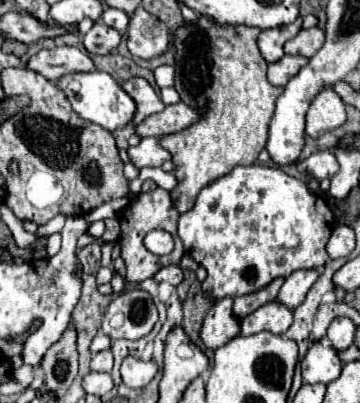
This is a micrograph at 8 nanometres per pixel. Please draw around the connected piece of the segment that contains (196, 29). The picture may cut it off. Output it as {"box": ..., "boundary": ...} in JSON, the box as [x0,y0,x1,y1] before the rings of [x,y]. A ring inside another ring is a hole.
{"box":[159,17,281,213],"boundary":[[[199,17],[195,25],[185,23],[177,29],[173,37],[175,45],[175,89],[185,103],[191,107],[207,105],[207,113],[177,135],[165,135],[159,139],[161,147],[171,153],[171,161],[175,165],[173,175],[177,177],[177,187],[171,191],[173,205],[179,213],[185,213],[193,207],[199,191],[207,187],[213,179],[227,175],[235,165],[253,165],[257,155],[267,145],[269,121],[275,111],[275,101],[281,95],[281,87],[273,87],[267,81],[267,61],[261,57],[257,49],[257,35],[261,29],[245,27],[245,25],[217,25],[207,17]]]}

